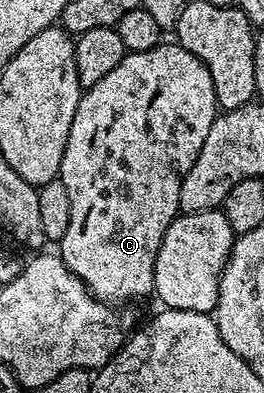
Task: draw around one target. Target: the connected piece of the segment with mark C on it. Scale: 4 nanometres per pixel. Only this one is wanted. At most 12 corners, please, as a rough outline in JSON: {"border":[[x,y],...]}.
{"border":[[177,42],[78,103],[64,265],[154,295],[180,185],[219,114]]}

